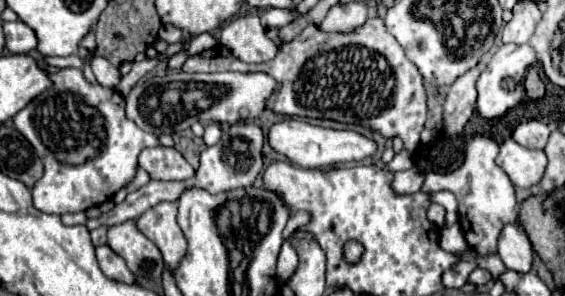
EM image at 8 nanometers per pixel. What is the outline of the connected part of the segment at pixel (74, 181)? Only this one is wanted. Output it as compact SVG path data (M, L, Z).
M66 67L48 73L52 87L34 97L16 117L16 129L30 141L36 155L44 163L44 175L32 187L32 197L36 209L42 213L78 213L100 205L114 197L122 187L126 187L138 169L138 155L146 147L158 147L160 141L154 133L142 131L124 113L124 97L116 89L106 89L100 83L88 83L82 69Z

